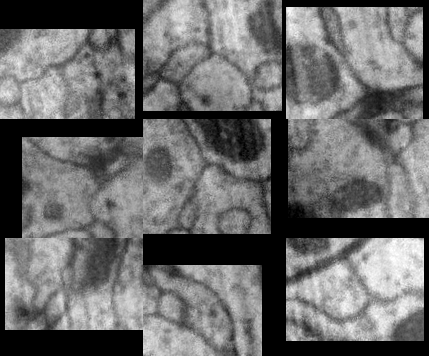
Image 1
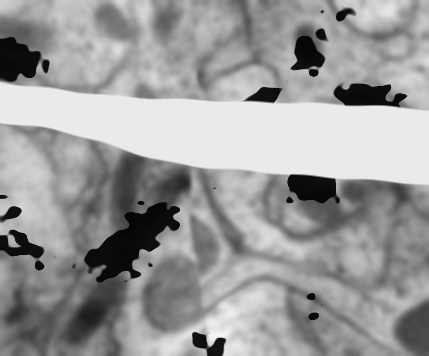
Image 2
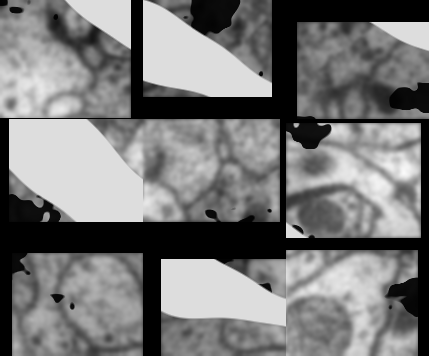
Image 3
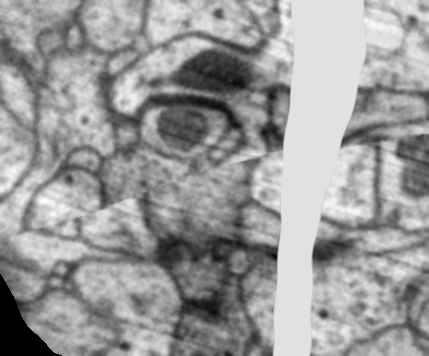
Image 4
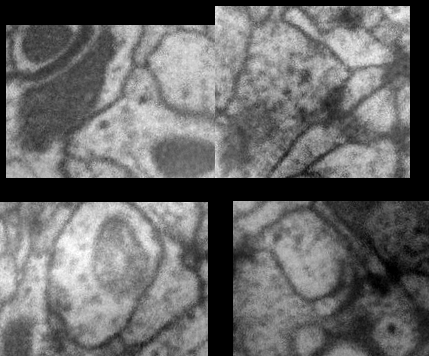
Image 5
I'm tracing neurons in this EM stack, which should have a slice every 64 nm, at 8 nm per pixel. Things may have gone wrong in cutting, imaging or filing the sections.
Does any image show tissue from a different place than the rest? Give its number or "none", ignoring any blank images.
none

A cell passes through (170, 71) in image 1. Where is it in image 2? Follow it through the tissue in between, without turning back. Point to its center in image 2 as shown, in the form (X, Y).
(236, 54)

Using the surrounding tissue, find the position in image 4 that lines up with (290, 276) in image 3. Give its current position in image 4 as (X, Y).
(389, 105)

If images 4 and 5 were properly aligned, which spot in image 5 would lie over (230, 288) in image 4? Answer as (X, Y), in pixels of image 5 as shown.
(354, 51)

